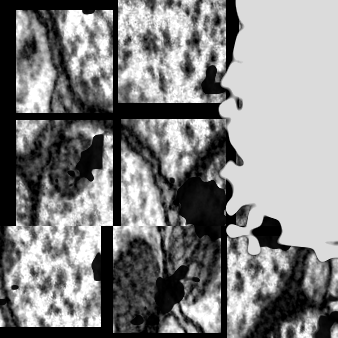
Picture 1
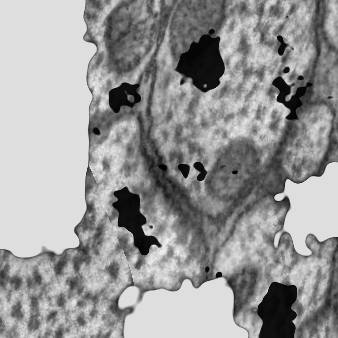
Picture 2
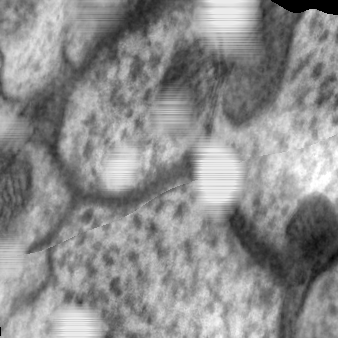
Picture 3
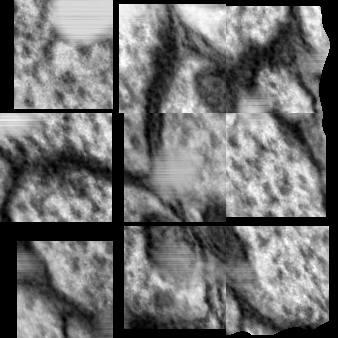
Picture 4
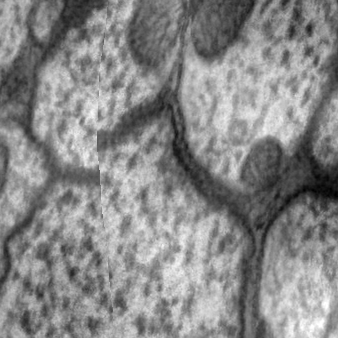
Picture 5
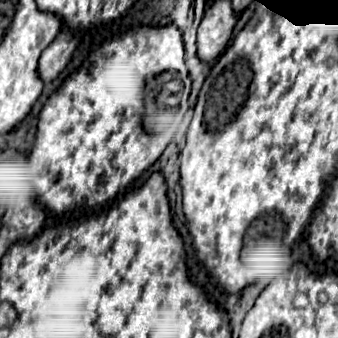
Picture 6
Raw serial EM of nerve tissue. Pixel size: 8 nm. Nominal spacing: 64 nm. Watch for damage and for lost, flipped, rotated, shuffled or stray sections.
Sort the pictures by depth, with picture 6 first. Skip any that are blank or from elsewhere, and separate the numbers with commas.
6, 4, 2, 1, 3, 5

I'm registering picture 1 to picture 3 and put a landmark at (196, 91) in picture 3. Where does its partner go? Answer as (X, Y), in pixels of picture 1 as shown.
(187, 257)

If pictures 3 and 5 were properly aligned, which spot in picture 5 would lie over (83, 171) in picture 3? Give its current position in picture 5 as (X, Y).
(59, 152)

